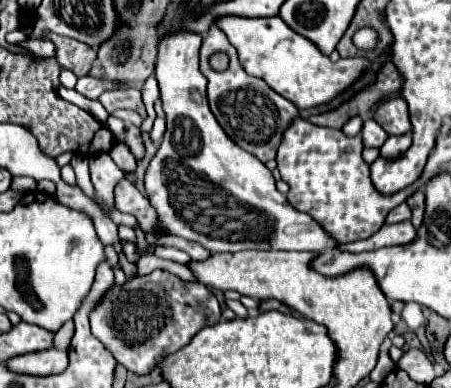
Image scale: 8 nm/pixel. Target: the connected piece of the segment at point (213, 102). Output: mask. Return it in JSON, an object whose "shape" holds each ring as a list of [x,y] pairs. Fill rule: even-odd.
{"shape":[[[211,26],[211,32],[207,32],[207,36],[203,38],[203,44],[201,44],[201,74],[209,80],[209,84],[207,84],[209,108],[215,114],[221,128],[225,130],[225,134],[237,146],[251,152],[261,162],[273,160],[277,156],[277,148],[281,144],[283,132],[291,126],[293,120],[301,118],[297,106],[291,104],[289,100],[285,100],[273,88],[269,88],[269,84],[265,84],[265,80],[247,74],[243,70],[243,66],[239,64],[239,56],[237,56],[235,46],[227,40],[225,32],[219,30],[217,26]],[[213,52],[227,52],[229,54],[231,64],[225,72],[215,72],[209,66],[209,56]],[[241,88],[243,88],[243,92],[235,92],[235,90],[241,90]]]}

